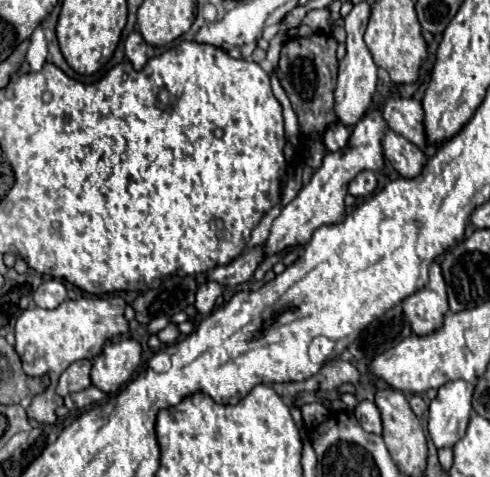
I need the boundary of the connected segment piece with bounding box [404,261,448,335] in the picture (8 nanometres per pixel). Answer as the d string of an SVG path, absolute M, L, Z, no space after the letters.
M430 265L430 281L426 287L404 299L404 315L412 323L416 335L428 335L442 325L444 313L448 311L446 283L440 265Z

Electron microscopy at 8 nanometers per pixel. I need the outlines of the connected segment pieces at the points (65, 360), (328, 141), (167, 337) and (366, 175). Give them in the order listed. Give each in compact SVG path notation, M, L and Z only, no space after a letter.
M118 295L108 297L80 297L68 299L56 309L48 311L42 307L28 307L20 313L16 321L16 353L22 359L22 369L26 375L48 375L50 389L56 387L60 375L80 359L94 359L104 343L116 335L128 331L128 321L124 319L126 303Z
M332 123L328 125L328 131L324 133L324 145L328 151L340 151L346 147L350 139L350 129L342 123Z
M170 323L166 329L158 331L158 339L160 339L162 343L166 343L166 345L174 343L174 341L178 339L178 335L180 335L180 331L178 331L178 327L176 327L174 323Z
M362 171L348 187L348 193L354 195L354 197L368 197L370 193L374 193L378 181L376 181L376 175L374 171Z

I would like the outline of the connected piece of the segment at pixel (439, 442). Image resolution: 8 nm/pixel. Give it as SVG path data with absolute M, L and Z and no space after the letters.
M462 379L450 381L438 389L436 399L432 399L430 403L430 415L428 415L428 431L436 447L452 447L460 437L464 437L472 411L472 393L474 385Z

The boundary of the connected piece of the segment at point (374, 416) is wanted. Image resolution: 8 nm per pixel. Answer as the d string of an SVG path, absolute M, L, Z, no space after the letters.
M360 401L358 407L354 409L354 415L364 431L374 433L374 435L382 435L382 419L380 419L380 411L378 411L376 403Z

